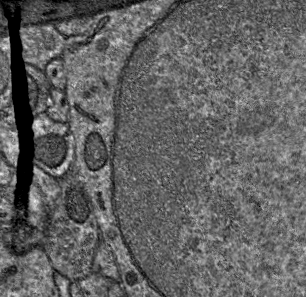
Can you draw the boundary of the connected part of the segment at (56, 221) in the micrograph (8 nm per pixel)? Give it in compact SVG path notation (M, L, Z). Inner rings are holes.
M70 170L59 178L59 181L60 194L49 212L45 235L40 246L47 254L55 272L60 273L70 281L78 281L92 272L92 262L100 241L100 233L90 198L84 187L70 175Z

